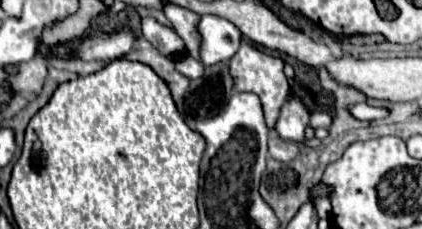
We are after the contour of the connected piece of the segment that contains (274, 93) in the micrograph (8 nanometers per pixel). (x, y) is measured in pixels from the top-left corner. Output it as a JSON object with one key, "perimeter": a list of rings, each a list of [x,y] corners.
{"perimeter":[[[242,42],[240,50],[230,58],[230,74],[234,78],[234,86],[236,90],[246,90],[246,92],[256,92],[262,100],[262,108],[264,108],[264,116],[266,116],[266,124],[270,130],[274,130],[276,118],[280,114],[280,108],[288,96],[288,80],[284,76],[284,62],[278,56],[270,56],[264,54],[260,50],[256,50],[254,46]]]}

